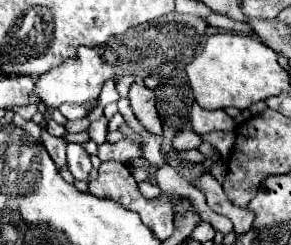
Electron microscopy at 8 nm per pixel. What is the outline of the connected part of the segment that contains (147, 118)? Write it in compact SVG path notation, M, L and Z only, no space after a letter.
M133 83L129 89L129 103L139 123L153 135L161 135L161 119L155 109L155 95L143 83Z

